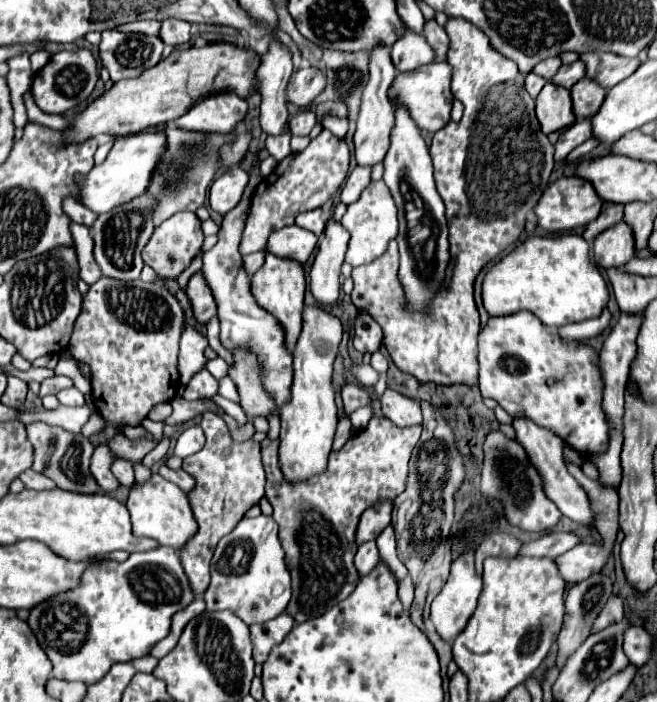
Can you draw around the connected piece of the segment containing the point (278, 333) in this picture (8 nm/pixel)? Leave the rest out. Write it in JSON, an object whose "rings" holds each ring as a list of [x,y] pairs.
{"rings":[[[258,161],[252,165],[252,171],[248,175],[248,185],[242,193],[242,199],[238,203],[236,209],[228,211],[222,219],[220,231],[218,231],[218,243],[202,253],[202,277],[208,283],[216,307],[218,307],[218,319],[220,319],[220,343],[224,349],[234,351],[234,349],[244,349],[256,355],[258,359],[258,367],[260,367],[260,377],[264,383],[264,389],[268,391],[268,395],[274,399],[276,407],[282,407],[290,401],[290,385],[292,385],[292,353],[286,347],[284,341],[284,329],[282,325],[266,311],[262,309],[252,291],[250,291],[250,277],[244,271],[244,263],[242,263],[242,255],[238,251],[240,239],[242,239],[242,231],[246,225],[246,219],[250,215],[250,203],[252,203],[252,193],[256,189],[256,185],[260,183],[260,169],[258,169]]]}

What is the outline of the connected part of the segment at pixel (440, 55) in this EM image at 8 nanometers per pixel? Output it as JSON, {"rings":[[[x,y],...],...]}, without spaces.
{"rings":[[[430,21],[424,27],[424,37],[426,37],[428,45],[434,49],[436,61],[444,61],[446,53],[448,53],[448,41],[450,41],[448,35],[446,35],[446,31],[436,21]]]}

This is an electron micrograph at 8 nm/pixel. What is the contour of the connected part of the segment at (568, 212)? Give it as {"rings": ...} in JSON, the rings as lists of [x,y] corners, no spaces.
{"rings":[[[560,177],[542,191],[534,207],[534,213],[538,219],[538,227],[542,227],[548,233],[556,233],[556,231],[572,231],[576,227],[588,225],[592,219],[596,219],[600,209],[602,209],[602,199],[596,195],[596,191],[592,191],[588,181],[580,177]]]}

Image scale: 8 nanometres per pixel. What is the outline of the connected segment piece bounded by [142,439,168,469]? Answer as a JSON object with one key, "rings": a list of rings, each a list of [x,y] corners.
{"rings":[[[164,439],[164,441],[160,441],[144,459],[142,459],[142,463],[148,467],[148,469],[152,469],[154,467],[154,463],[158,463],[164,455],[166,455],[166,451],[168,451],[168,439]]]}

